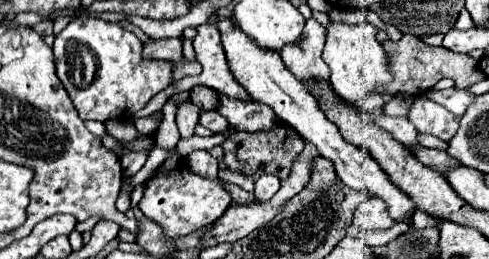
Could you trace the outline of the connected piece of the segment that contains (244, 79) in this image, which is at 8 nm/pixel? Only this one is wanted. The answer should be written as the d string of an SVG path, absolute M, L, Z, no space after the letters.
M211 16L211 22L215 20L219 30L221 30L221 40L223 40L223 48L227 54L227 62L229 68L235 76L235 80L257 100L263 102L267 106L273 108L273 112L279 116L279 120L287 122L289 126L293 126L303 138L307 138L309 142L313 142L321 156L327 158L329 162L333 162L333 168L337 172L337 178L355 190L365 190L373 196L383 198L389 204L389 214L399 222L403 220L407 214L411 214L415 210L415 204L411 202L411 198L407 194L403 194L391 180L389 176L381 170L381 166L371 158L371 154L365 148L353 146L351 142L345 142L339 128L329 122L329 118L323 114L323 110L319 108L317 100L309 94L309 90L297 80L293 78L293 74L287 70L287 66L281 62L281 56L271 52L271 50L261 50L259 46L253 44L253 40L241 30L241 28L233 28L233 22L229 18L223 16Z

